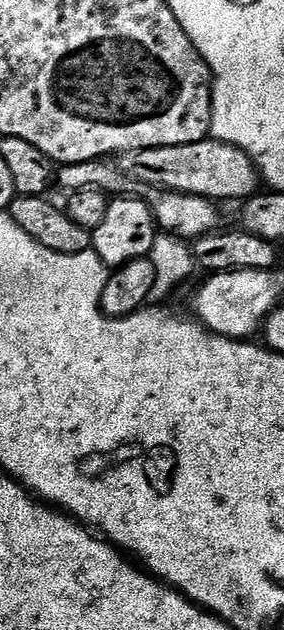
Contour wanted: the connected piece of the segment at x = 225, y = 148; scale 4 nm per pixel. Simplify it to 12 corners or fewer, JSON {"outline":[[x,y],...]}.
{"outline":[[217,140],[117,155],[146,188],[218,204],[251,198],[260,175]]}

